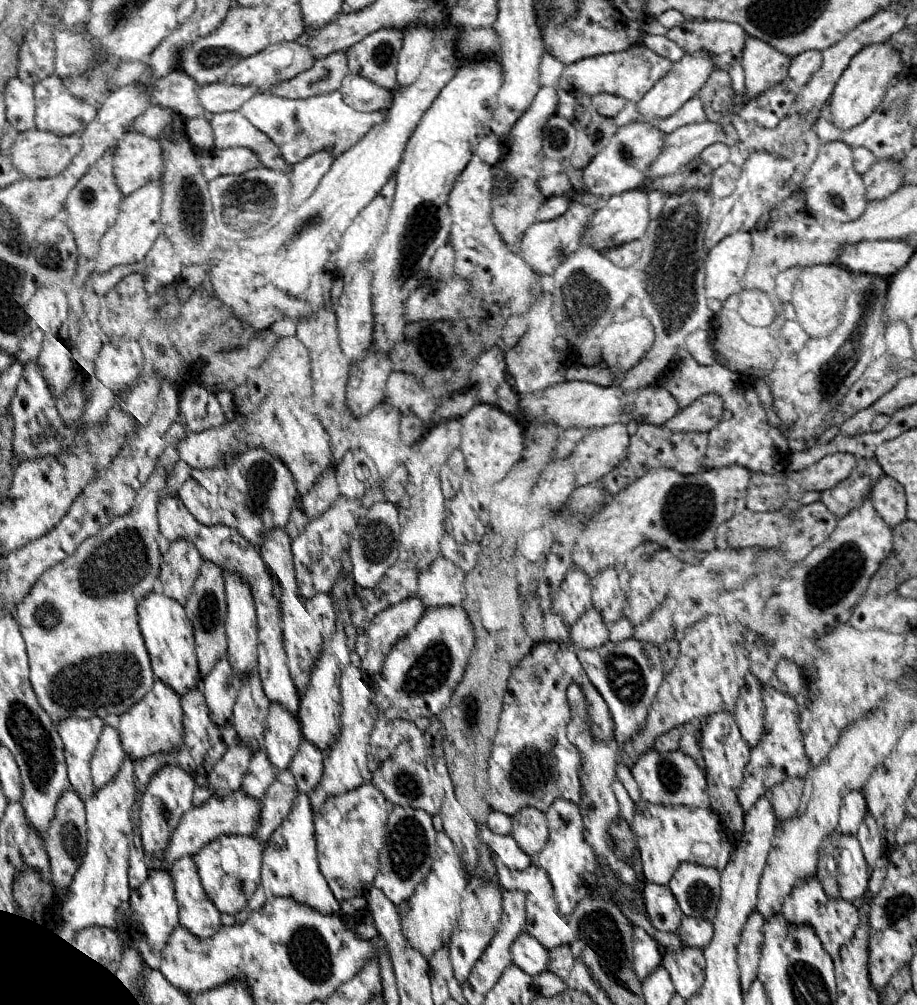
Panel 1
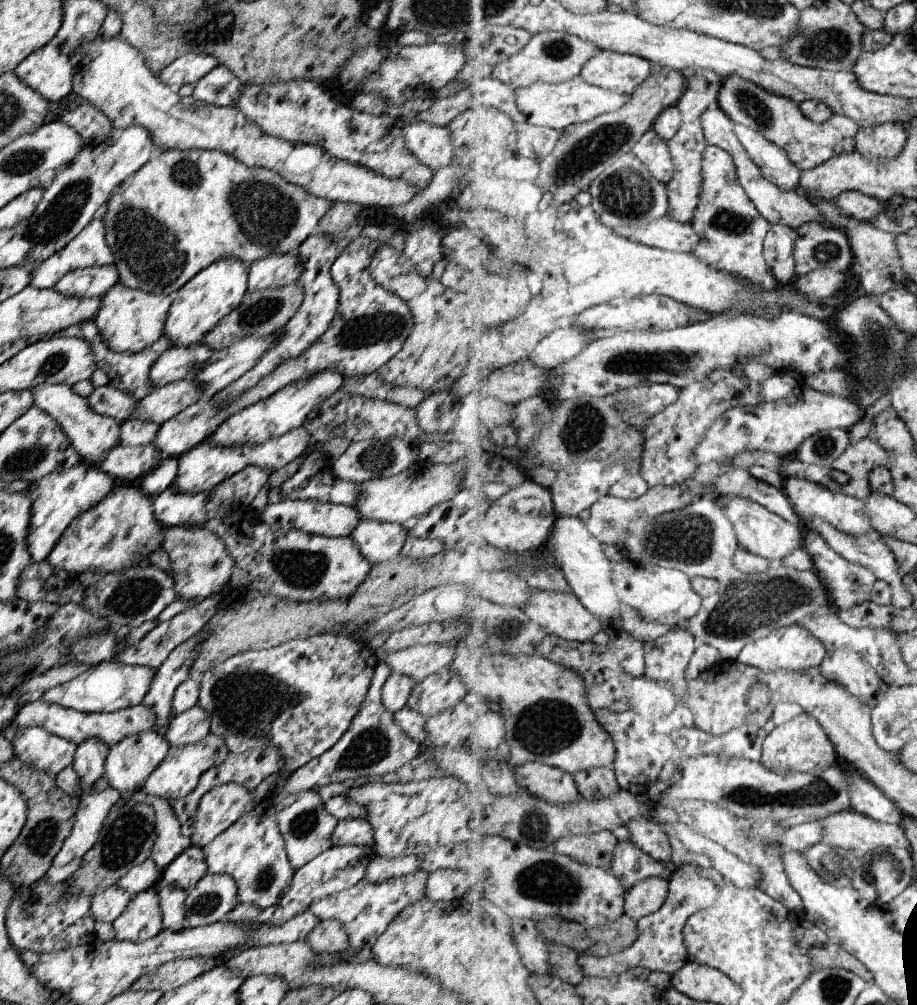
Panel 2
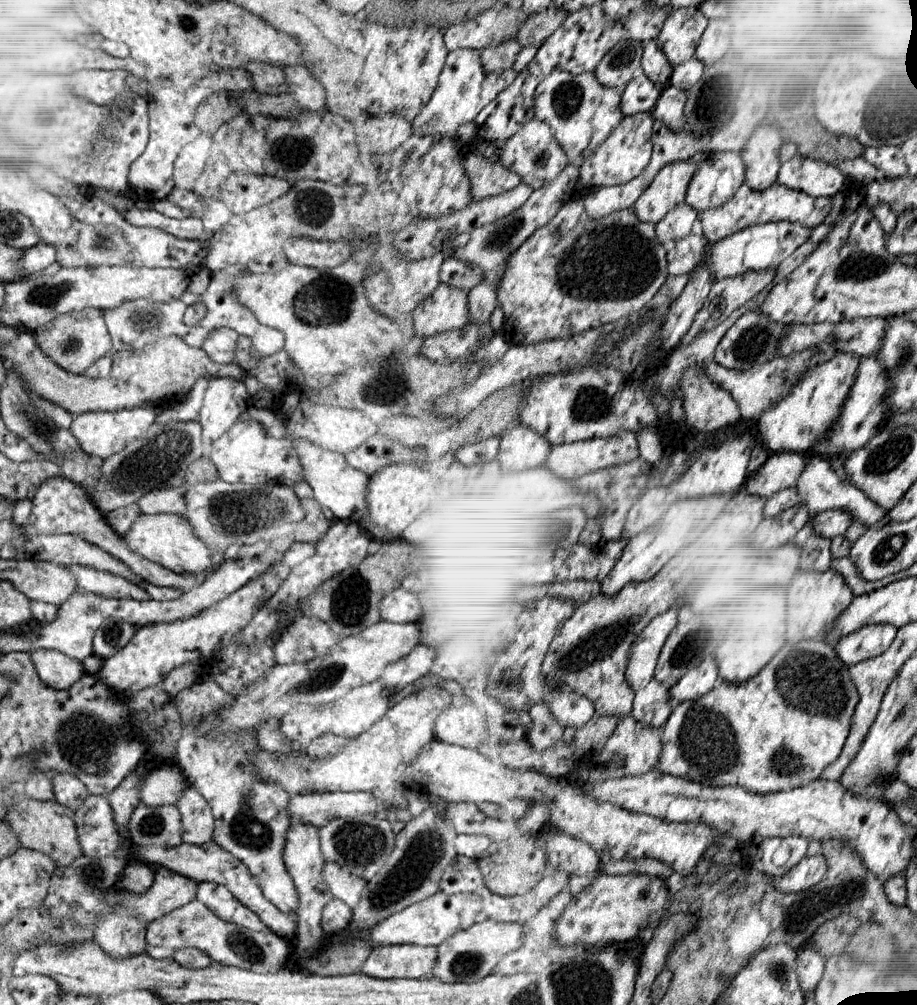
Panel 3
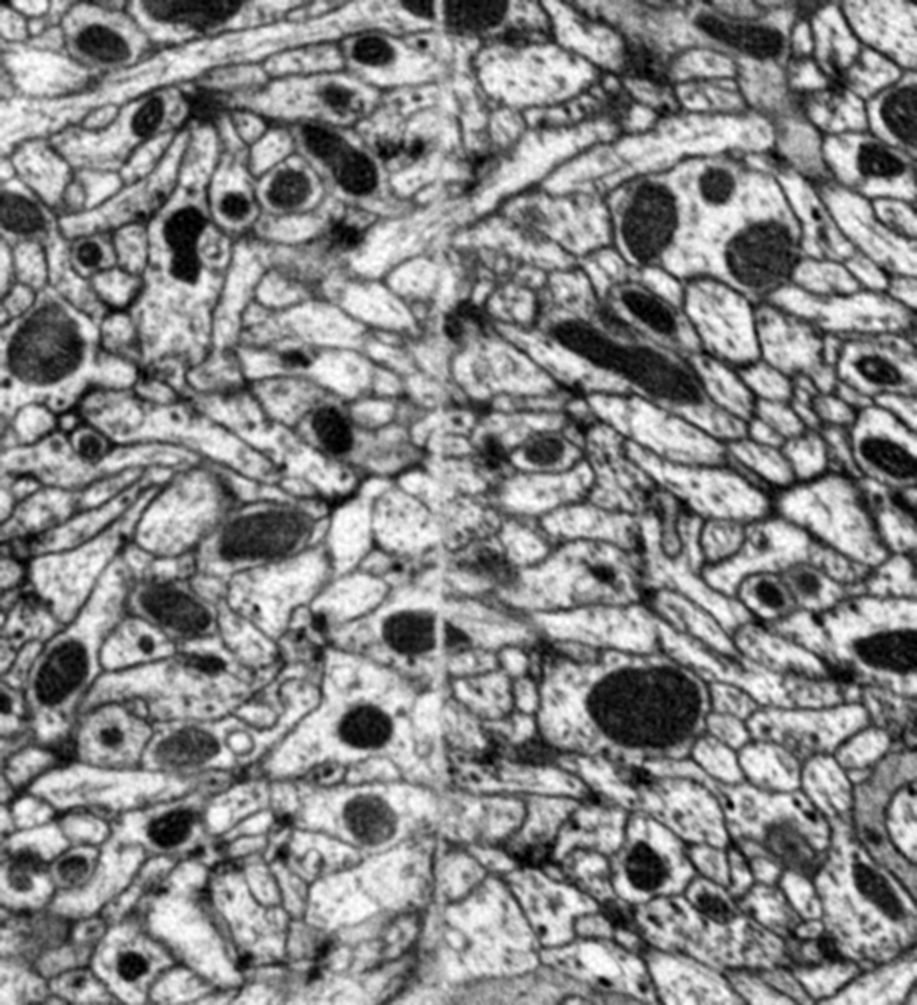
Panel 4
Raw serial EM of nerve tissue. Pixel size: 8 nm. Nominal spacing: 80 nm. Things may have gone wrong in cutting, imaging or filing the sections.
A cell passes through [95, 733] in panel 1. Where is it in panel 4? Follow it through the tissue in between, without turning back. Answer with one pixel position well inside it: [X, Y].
[822, 240]

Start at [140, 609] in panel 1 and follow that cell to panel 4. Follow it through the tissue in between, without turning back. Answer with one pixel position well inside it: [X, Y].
[724, 319]

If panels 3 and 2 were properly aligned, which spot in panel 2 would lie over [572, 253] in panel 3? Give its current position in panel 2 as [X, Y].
[295, 723]

